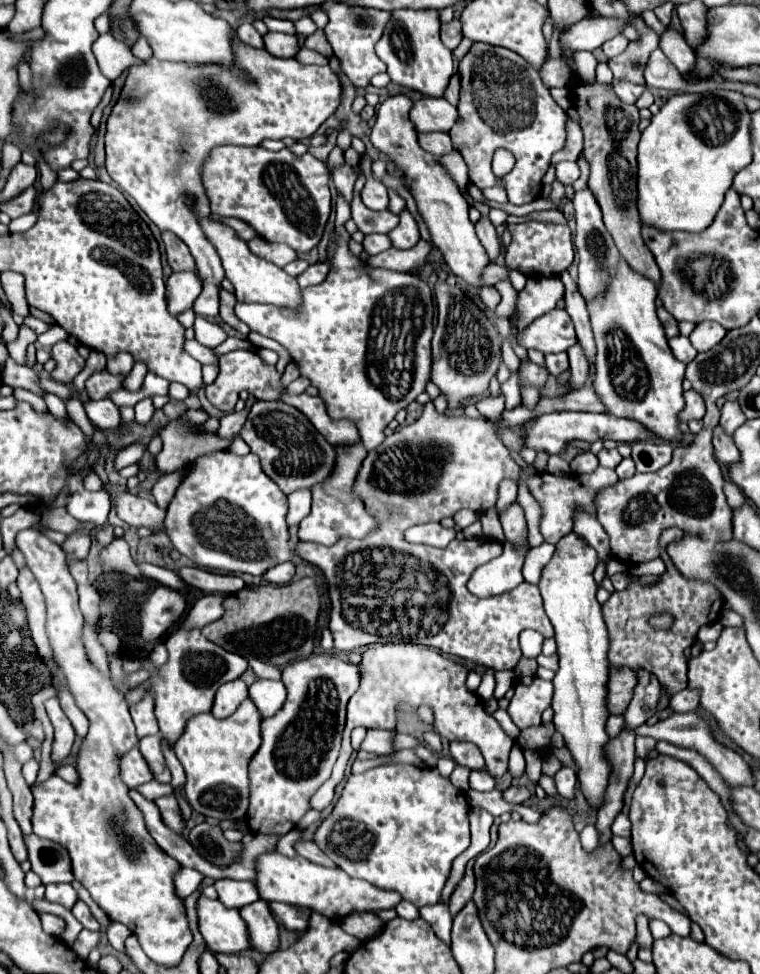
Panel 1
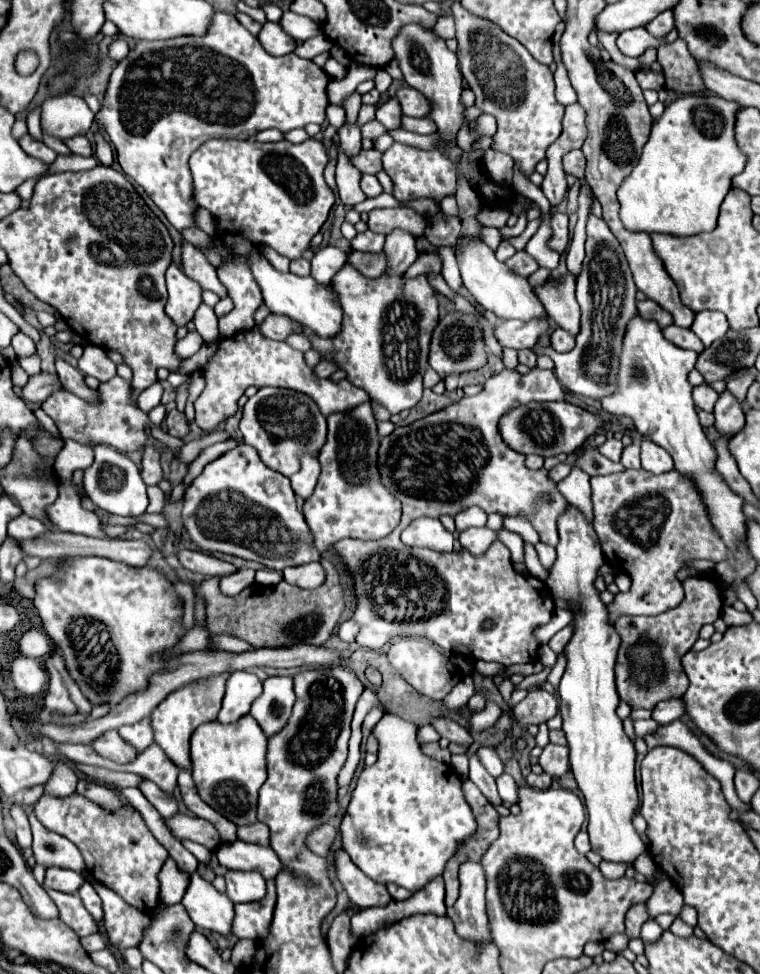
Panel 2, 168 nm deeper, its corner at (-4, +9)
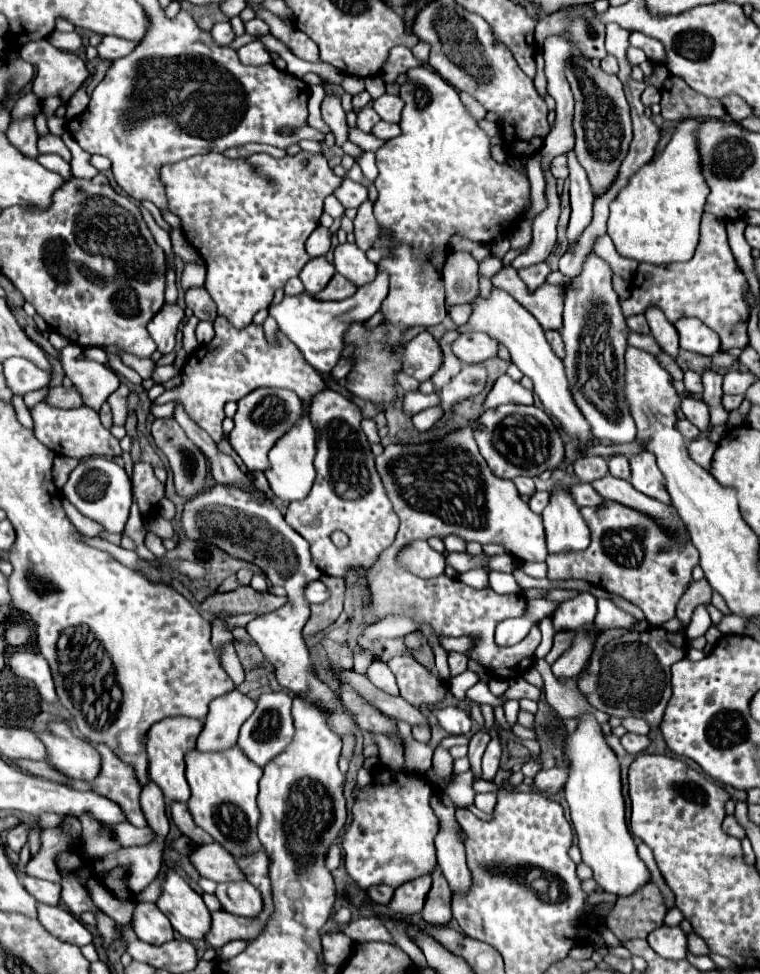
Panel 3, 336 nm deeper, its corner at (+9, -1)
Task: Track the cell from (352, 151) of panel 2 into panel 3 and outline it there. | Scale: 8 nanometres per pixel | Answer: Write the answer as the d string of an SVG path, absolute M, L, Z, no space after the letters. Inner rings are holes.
M325 94L323 104L321 104L321 114L323 114L323 120L329 124L331 132L335 134L337 146L347 142L349 126L345 120L345 112L341 108L341 98L337 94Z

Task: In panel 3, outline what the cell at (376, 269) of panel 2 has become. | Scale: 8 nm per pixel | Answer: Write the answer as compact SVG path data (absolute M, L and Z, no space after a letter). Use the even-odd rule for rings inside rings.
M335 274L331 282L319 294L315 294L315 300L345 300L355 292L355 284L351 284L347 278L341 278L341 274Z

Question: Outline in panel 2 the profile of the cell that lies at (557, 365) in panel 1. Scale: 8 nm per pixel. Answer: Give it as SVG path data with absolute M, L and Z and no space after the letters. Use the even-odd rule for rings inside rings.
M556 328L556 332L552 334L550 344L556 352L570 352L574 348L574 338L568 332L564 332L562 328Z

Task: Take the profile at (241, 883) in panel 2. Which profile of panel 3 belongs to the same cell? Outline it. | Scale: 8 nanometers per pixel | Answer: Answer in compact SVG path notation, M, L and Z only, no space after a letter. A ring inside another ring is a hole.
M247 880L219 884L217 898L221 900L223 910L237 914L237 916L255 918L263 910L261 892L255 886L251 886Z

